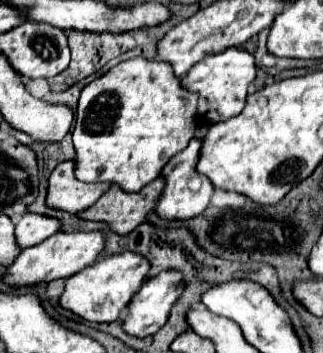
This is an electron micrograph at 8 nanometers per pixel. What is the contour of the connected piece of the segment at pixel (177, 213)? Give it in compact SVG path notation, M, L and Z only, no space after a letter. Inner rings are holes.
M192 139L184 151L174 155L164 165L164 169L160 173L164 177L164 189L162 189L162 195L158 197L156 205L154 205L154 213L160 219L188 221L188 219L194 219L196 215L200 215L208 207L210 197L214 193L214 187L210 187L210 181L204 175L198 175L198 171L194 171L194 159L198 159L198 147L200 147L198 139Z

